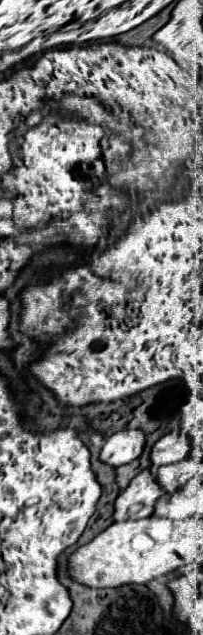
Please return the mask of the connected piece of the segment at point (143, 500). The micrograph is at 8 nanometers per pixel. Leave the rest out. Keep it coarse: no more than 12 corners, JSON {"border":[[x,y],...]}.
{"border":[[151,467],[117,497],[115,519],[153,515],[167,491]]}

